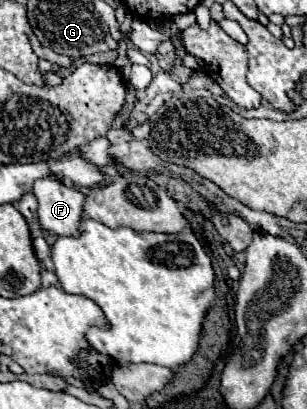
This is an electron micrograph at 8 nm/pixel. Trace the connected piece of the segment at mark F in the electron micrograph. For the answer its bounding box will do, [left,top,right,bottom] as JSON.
[33,180,85,236]

